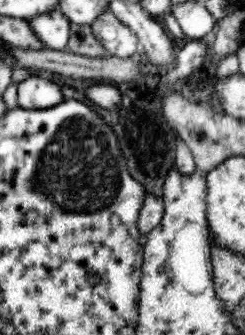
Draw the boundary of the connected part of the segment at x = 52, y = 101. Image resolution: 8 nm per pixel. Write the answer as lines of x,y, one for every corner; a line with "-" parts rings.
30,75
17,85
17,105
22,109
46,109
58,105
63,100
60,88
49,75

